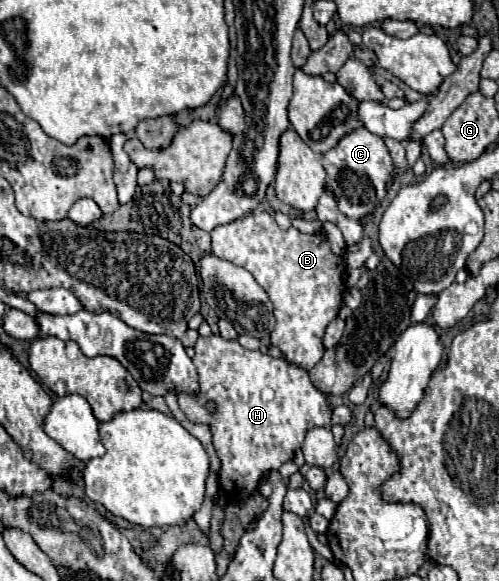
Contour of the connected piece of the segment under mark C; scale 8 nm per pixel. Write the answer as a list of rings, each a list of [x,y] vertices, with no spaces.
[[[361,127],[341,137],[341,141],[329,149],[329,153],[323,153],[323,167],[327,171],[327,187],[333,189],[339,211],[351,219],[361,219],[385,199],[385,185],[387,177],[391,175],[393,161],[383,139]]]

